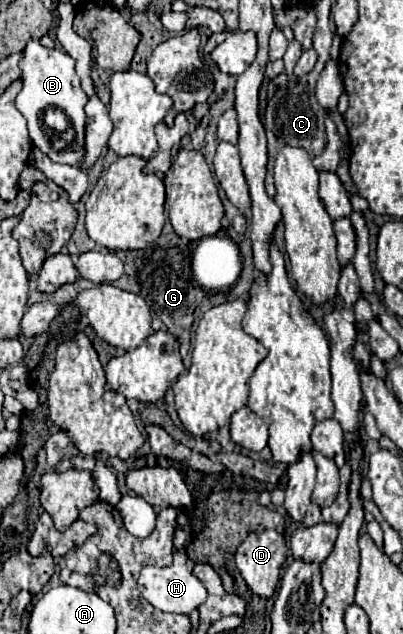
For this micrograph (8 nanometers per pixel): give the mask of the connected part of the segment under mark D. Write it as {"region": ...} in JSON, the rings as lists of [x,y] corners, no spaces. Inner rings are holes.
{"region":[[[272,529],[250,533],[236,551],[236,565],[244,581],[260,597],[270,597],[274,593],[284,559],[286,541]]]}

